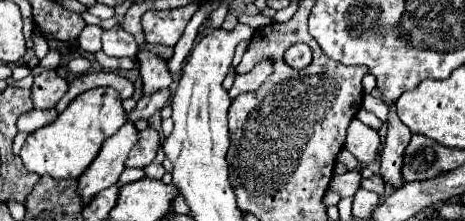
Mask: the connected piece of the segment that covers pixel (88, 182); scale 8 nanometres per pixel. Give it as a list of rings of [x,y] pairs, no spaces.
[[[124,123],[116,135],[104,141],[100,157],[96,157],[96,161],[92,161],[92,165],[84,171],[84,177],[78,179],[78,191],[84,203],[88,203],[98,191],[118,181],[120,173],[124,171],[124,161],[132,145],[136,145],[136,137],[138,129],[132,123]]]

